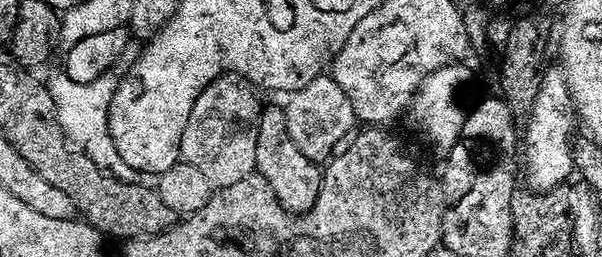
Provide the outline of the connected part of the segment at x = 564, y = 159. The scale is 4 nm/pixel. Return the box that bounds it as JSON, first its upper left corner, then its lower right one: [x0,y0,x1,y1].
[522,65,578,192]

